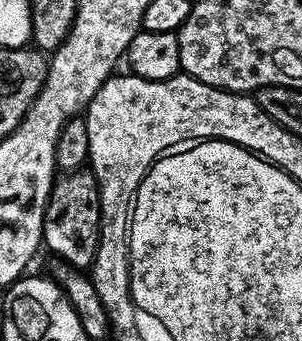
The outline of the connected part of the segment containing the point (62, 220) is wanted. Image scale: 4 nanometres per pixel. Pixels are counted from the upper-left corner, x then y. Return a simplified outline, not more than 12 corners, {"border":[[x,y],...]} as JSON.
{"border":[[91,168],[57,176],[45,250],[91,270],[100,242],[100,185]]}

